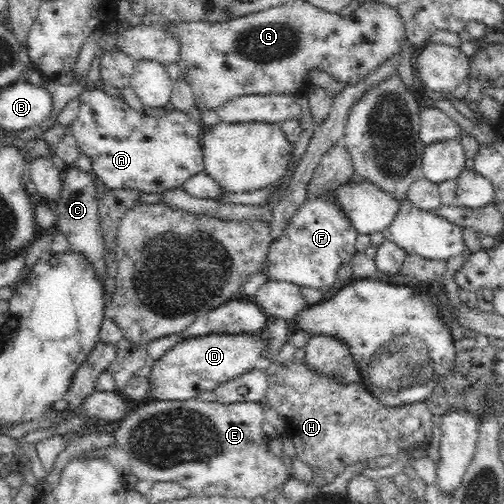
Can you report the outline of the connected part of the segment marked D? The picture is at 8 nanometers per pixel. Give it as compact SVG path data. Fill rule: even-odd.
M212 334L175 344L158 361L152 362L148 399L184 401L206 391L214 392L218 386L255 369L256 362L265 356L267 340L265 335Z

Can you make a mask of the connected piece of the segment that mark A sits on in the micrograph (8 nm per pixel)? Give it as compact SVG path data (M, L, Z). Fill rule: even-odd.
M98 87L83 91L78 102L78 116L70 128L75 136L83 156L88 155L92 161L93 172L108 189L132 189L143 193L162 193L166 190L180 188L194 173L205 170L202 135L204 126L200 121L194 122L187 112L179 110L166 111L161 117L138 113L124 99L114 98Z

